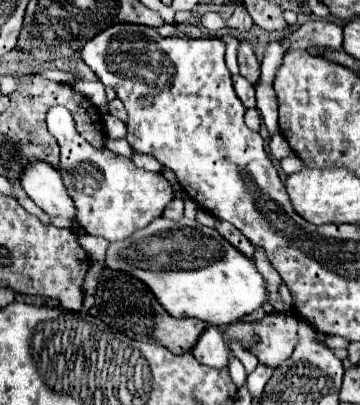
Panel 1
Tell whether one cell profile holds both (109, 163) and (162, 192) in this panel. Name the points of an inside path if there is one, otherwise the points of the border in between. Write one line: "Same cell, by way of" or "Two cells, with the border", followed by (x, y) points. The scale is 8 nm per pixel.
Same cell, by way of (146, 198)

